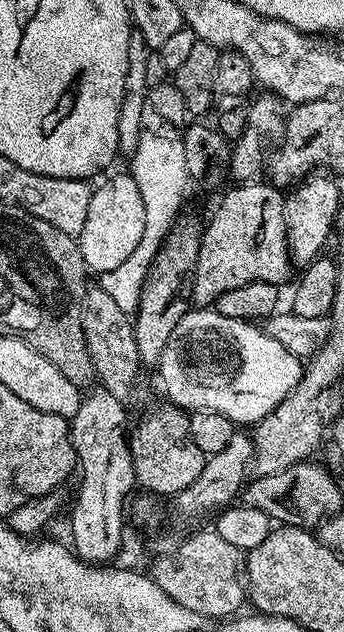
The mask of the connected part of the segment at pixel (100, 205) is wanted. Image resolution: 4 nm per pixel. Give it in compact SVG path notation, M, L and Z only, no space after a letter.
M121 173L101 186L98 184L91 195L87 219L79 238L86 270L93 272L94 269L94 274L100 275L127 260L127 255L139 247L139 239L143 239L143 219L143 195L139 195L139 187L132 175Z

